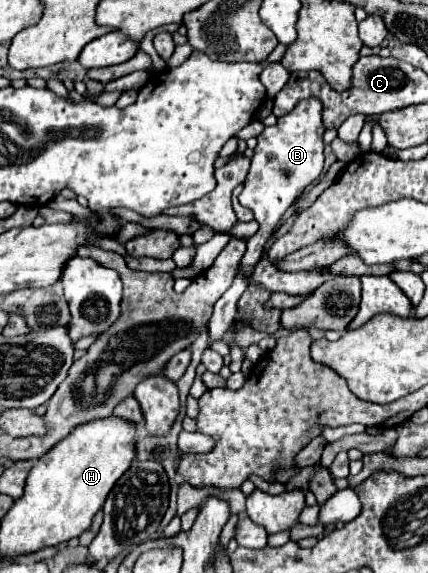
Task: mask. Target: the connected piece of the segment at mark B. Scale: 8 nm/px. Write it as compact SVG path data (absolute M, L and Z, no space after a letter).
M318 98L302 100L290 114L278 118L274 126L266 126L258 136L258 146L254 148L254 156L250 158L250 172L244 180L244 190L238 196L238 202L252 210L254 220L260 224L260 230L246 242L248 250L242 258L240 274L234 278L230 290L222 294L222 298L214 304L214 314L208 324L210 340L220 340L222 334L230 328L236 316L236 302L246 290L246 280L252 274L254 264L262 256L266 240L272 236L284 212L294 204L294 200L304 192L308 184L312 184L322 174L324 164L324 136L326 128L322 124L322 102Z

